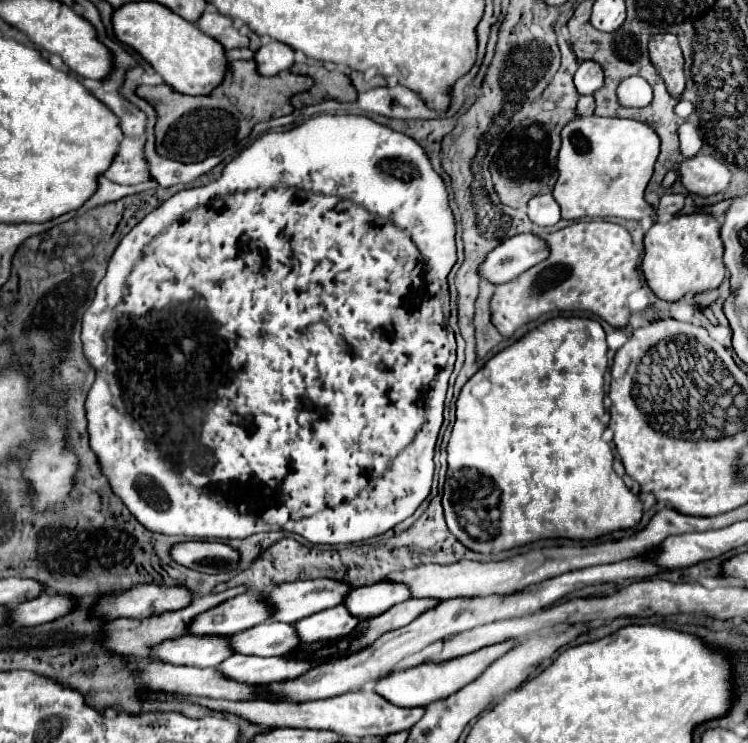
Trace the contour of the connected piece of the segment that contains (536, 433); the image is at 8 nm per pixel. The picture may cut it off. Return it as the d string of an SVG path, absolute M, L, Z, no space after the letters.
M556 317L534 331L530 331L526 337L522 337L518 343L506 347L498 355L494 355L466 385L462 387L458 401L456 401L456 423L448 441L448 473L444 483L444 495L442 495L442 507L446 525L452 531L452 535L464 543L464 547L476 551L476 553L500 553L506 549L522 547L540 539L596 539L602 535L608 535L612 531L630 529L634 527L642 517L642 503L638 497L630 493L630 489L624 485L624 481L614 473L612 469L612 449L602 439L602 433L606 425L600 421L604 415L604 403L602 403L602 385L604 385L604 371L608 367L606 361L606 333L598 321L592 319L572 319L572 317Z

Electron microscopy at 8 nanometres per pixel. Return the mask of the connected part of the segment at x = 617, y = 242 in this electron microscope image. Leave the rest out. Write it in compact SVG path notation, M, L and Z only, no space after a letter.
M576 221L560 231L540 235L544 241L548 241L550 255L542 263L530 267L516 279L498 285L492 299L490 299L490 321L498 329L502 337L510 337L514 331L518 331L528 321L538 319L544 313L552 311L590 311L598 317L602 317L608 325L614 329L624 329L628 325L630 307L628 307L628 295L636 289L640 289L640 281L636 277L636 265L638 265L638 251L632 245L630 233L610 221Z

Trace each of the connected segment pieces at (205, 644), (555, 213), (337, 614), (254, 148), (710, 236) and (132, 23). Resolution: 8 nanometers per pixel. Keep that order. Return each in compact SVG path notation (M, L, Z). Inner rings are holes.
M182 635L176 639L166 639L156 645L156 657L166 663L188 665L188 667L218 667L224 659L232 655L228 645L230 637L196 637Z
M550 193L536 195L528 203L528 217L536 225L556 225L560 221L560 207Z
M342 605L332 607L328 611L320 611L316 615L310 615L308 619L300 619L300 623L294 623L302 643L316 643L316 641L344 637L356 625L358 621L352 619L352 615L348 615L348 611Z
M318 115L290 131L266 133L224 165L222 175L216 181L178 191L174 197L148 213L144 221L140 221L116 247L110 257L108 271L96 289L96 297L82 319L84 353L96 369L96 381L86 399L86 417L90 447L98 455L104 475L110 479L116 495L126 503L126 507L130 507L134 517L144 523L146 529L154 533L182 535L188 539L244 539L252 535L252 531L260 533L280 527L284 531L300 533L310 543L346 545L386 533L410 517L430 495L434 447L442 425L448 379L456 361L455 334L446 325L450 316L446 277L456 261L454 215L448 205L444 181L432 169L424 149L408 135L394 133L396 131L382 127L364 115ZM188 397L194 399L194 407L200 409L188 413ZM190 415L202 417L202 423L188 441ZM172 443L184 443L184 455L180 455L180 459L178 451L172 449Z
M678 215L666 223L656 221L646 231L642 273L646 277L646 285L658 299L678 301L686 293L704 293L720 287L726 277L722 255L724 245L720 239L720 223L712 215Z
M136 1L118 7L112 13L112 27L116 39L130 45L144 61L148 61L164 83L184 95L208 95L220 85L226 71L224 47L208 39L194 23L180 19L168 7L154 1Z

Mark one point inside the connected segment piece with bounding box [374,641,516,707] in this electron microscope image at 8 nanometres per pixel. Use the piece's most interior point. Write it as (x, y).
(419, 686)

